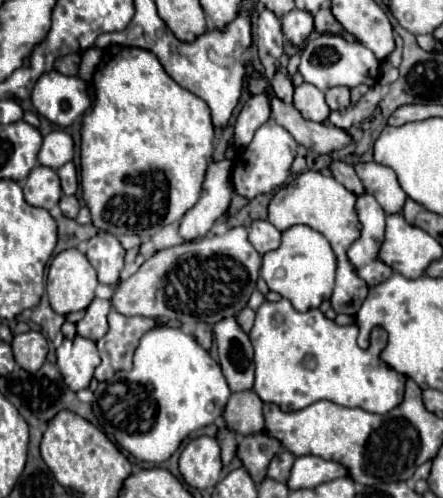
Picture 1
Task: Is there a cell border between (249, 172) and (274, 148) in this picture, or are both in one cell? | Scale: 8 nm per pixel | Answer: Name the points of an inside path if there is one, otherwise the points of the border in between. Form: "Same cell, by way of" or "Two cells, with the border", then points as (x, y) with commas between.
Same cell, by way of (262, 160)

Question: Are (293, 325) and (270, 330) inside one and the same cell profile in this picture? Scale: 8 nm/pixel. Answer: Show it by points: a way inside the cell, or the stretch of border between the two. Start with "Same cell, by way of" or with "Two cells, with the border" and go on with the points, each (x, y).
Same cell, by way of (280, 328)

